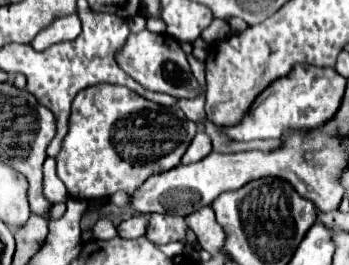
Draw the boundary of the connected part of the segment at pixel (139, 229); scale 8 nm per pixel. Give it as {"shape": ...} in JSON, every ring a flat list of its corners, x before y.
{"shape":[[136,214,118,226,118,234,122,238,140,238,146,234,146,226,148,226,148,218,142,214]]}

